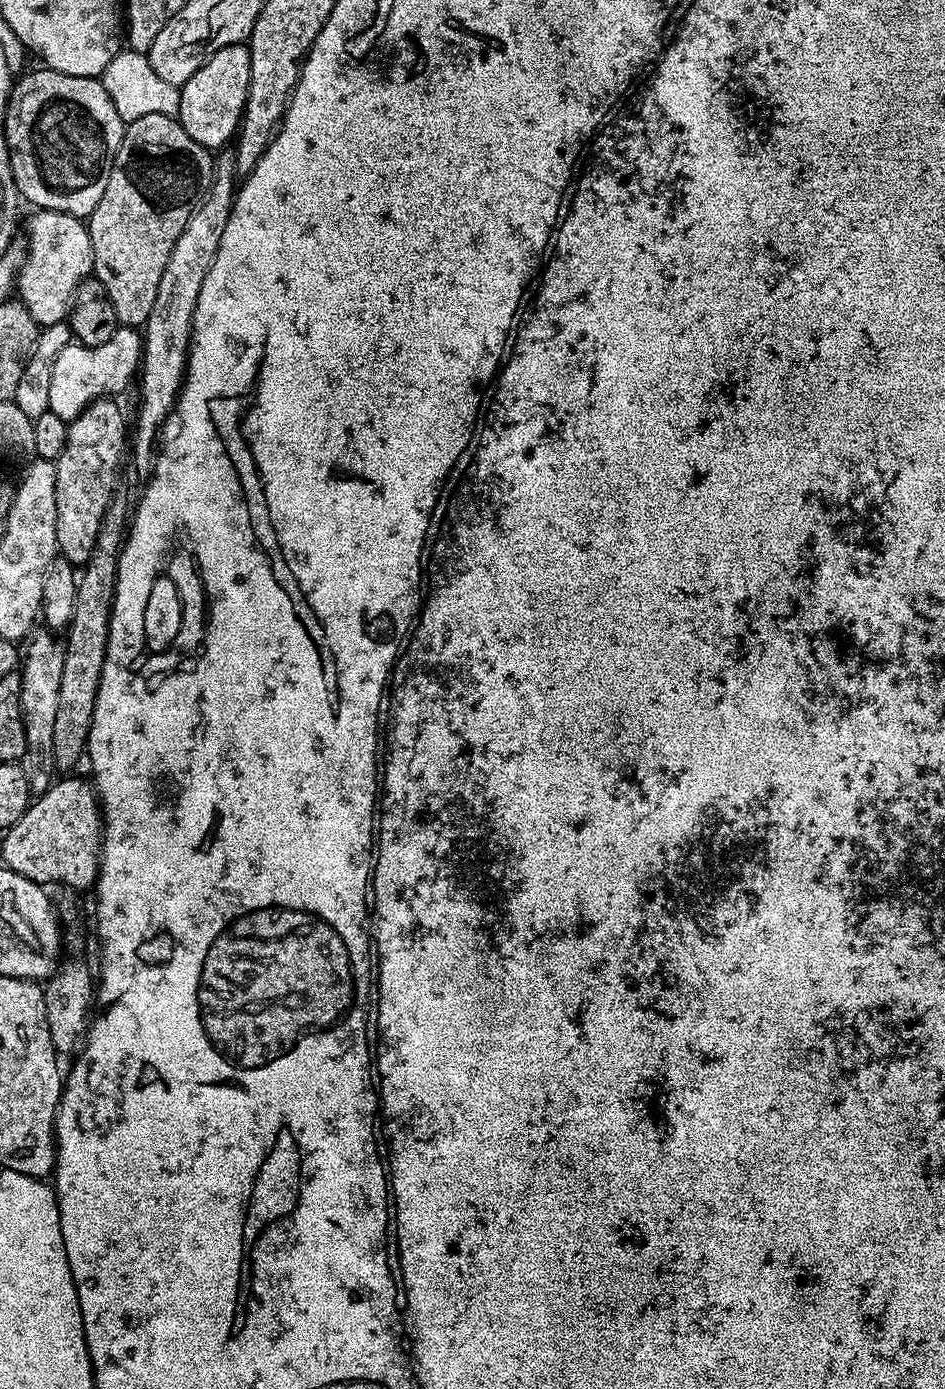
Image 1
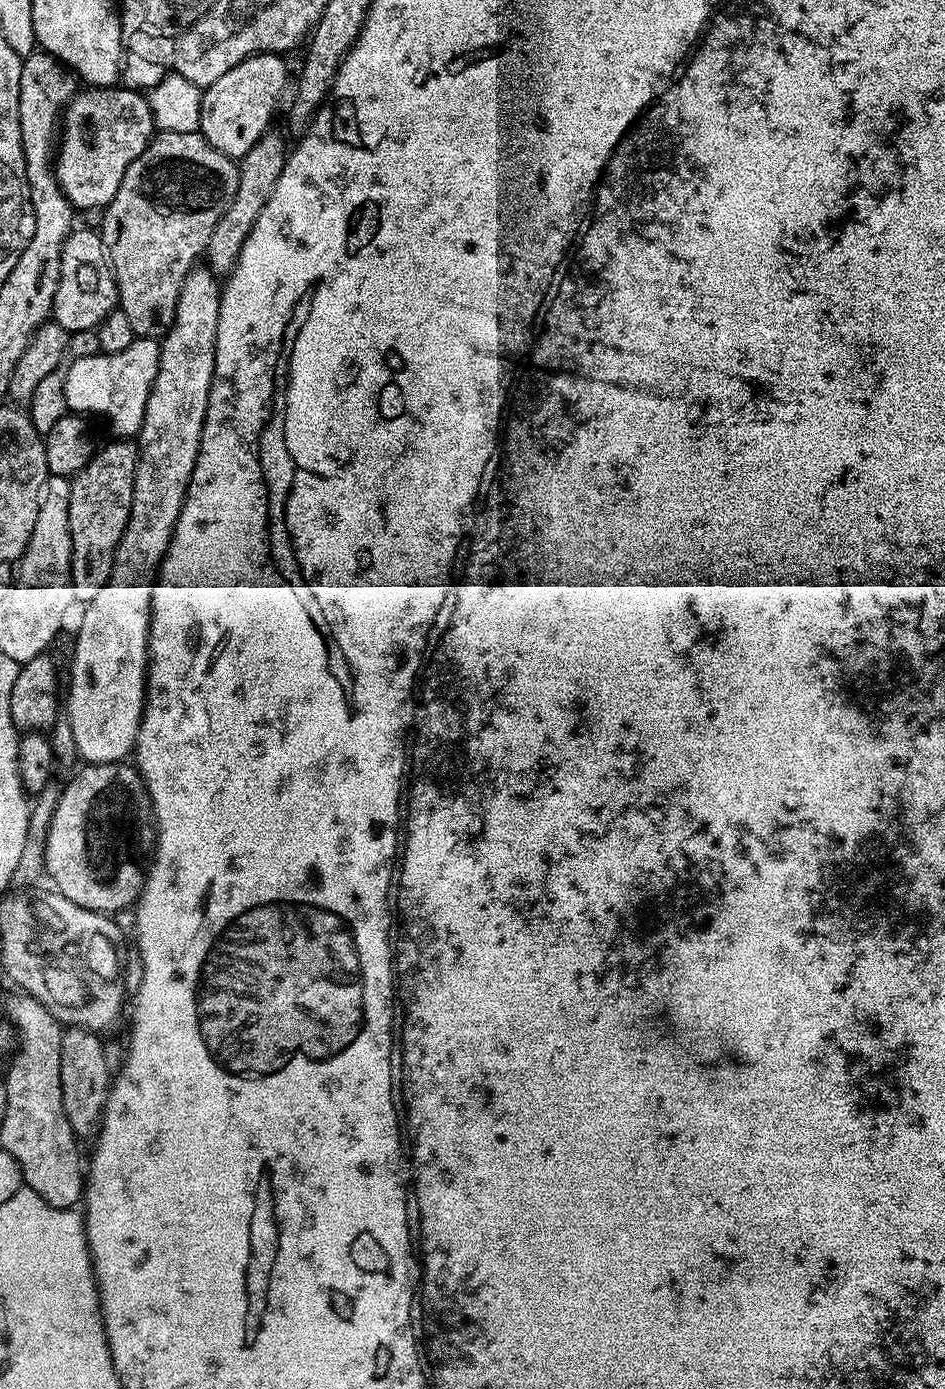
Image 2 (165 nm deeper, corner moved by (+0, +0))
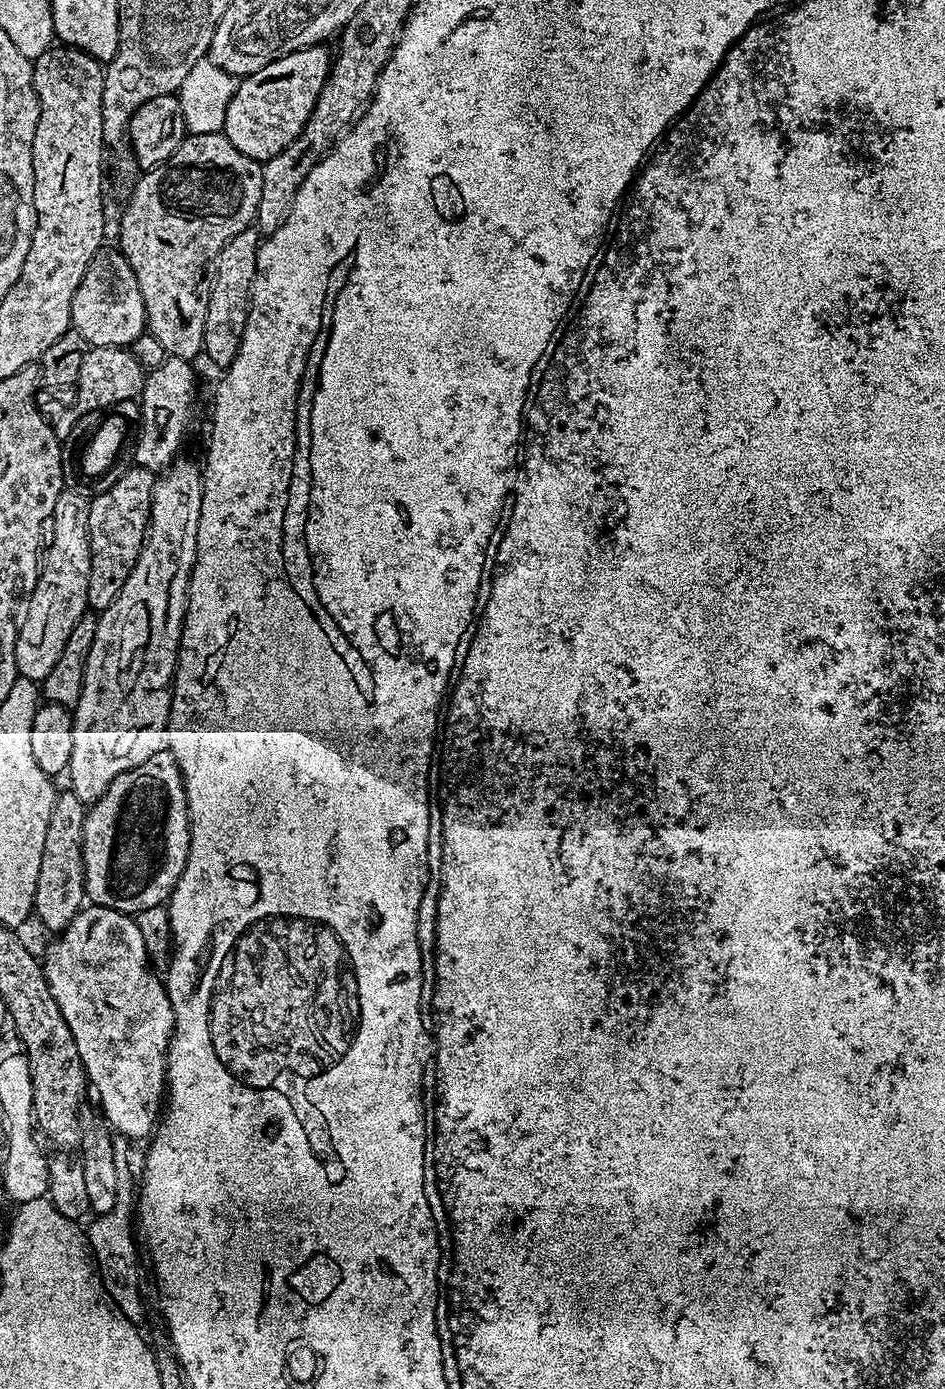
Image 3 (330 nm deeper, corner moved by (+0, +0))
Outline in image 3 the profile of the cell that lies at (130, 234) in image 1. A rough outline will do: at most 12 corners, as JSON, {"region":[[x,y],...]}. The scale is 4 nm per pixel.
{"region":[[185,135],[132,185],[118,251],[146,331],[203,353],[210,269],[261,161]]}

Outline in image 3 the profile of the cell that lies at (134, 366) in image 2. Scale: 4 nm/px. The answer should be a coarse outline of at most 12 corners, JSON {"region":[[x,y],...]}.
{"region":[[168,356],[144,377],[134,460],[153,474],[181,455],[196,372]]}

